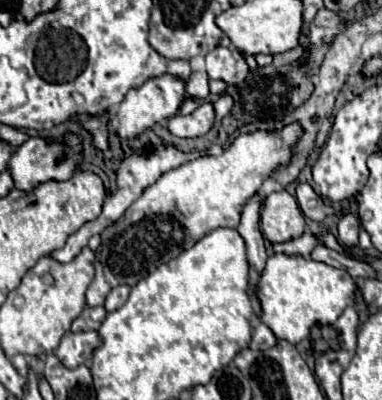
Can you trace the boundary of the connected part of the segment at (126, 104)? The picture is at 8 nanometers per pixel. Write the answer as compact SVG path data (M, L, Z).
M163 74L161 78L149 78L143 86L129 90L125 100L117 106L117 120L119 120L119 136L123 138L135 138L139 136L145 128L151 128L153 124L167 120L179 112L181 102L185 100L185 82L181 78L173 78L171 74Z

